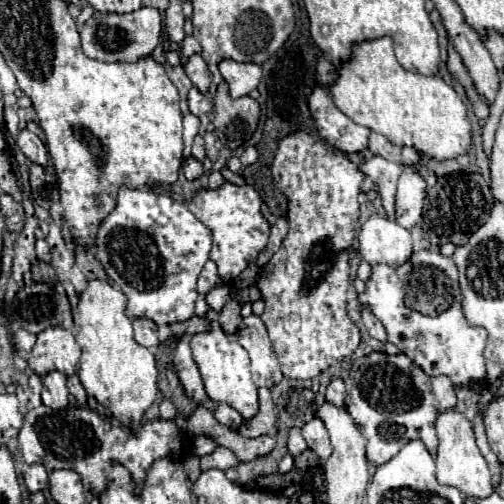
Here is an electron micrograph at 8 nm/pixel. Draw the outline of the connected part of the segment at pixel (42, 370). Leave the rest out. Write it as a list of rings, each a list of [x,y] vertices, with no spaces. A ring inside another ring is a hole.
[[[49,327],[37,335],[37,343],[29,353],[29,367],[39,375],[51,373],[53,369],[71,377],[77,371],[79,363],[79,347],[75,337],[63,327]]]

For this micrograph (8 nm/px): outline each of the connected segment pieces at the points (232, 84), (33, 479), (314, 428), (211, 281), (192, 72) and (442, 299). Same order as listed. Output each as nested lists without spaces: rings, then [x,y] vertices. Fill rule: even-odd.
[[[221,61],[219,71],[223,79],[229,83],[229,91],[233,99],[249,95],[253,89],[259,87],[259,81],[261,81],[261,65],[255,65],[255,63]]]
[[[29,465],[25,469],[25,485],[31,493],[37,493],[37,491],[43,491],[47,487],[47,471],[43,465]]]
[[[313,417],[303,425],[303,437],[307,441],[307,447],[313,449],[323,461],[331,455],[331,441],[327,435],[327,429],[319,417]]]
[[[207,261],[201,275],[199,275],[199,281],[197,281],[197,291],[201,295],[205,295],[209,289],[213,289],[215,285],[219,283],[219,275],[217,275],[217,265],[213,261]]]
[[[199,53],[191,55],[187,65],[185,65],[185,73],[187,77],[191,79],[191,83],[201,91],[201,93],[207,93],[209,85],[211,85],[211,71],[207,67],[207,63],[203,61],[203,57]]]
[[[427,251],[427,257],[417,255],[417,263],[405,263],[397,269],[375,265],[365,293],[359,295],[359,305],[369,305],[371,313],[383,323],[387,341],[397,345],[427,375],[447,375],[455,385],[485,379],[483,349],[487,333],[465,321],[457,267],[449,257]]]

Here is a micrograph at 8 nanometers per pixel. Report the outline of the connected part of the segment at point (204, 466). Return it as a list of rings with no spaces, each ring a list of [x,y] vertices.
[[[221,447],[217,449],[215,453],[207,455],[207,457],[201,457],[201,471],[207,471],[207,469],[221,469],[221,471],[227,471],[231,467],[237,467],[241,461],[235,457],[233,451]]]

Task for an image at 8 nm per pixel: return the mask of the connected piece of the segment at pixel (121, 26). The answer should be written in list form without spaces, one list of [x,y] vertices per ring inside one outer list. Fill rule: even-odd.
[[[141,7],[137,11],[123,15],[95,11],[79,33],[81,33],[81,47],[87,57],[103,63],[137,63],[139,59],[149,57],[153,49],[159,45],[161,15],[155,7]]]

